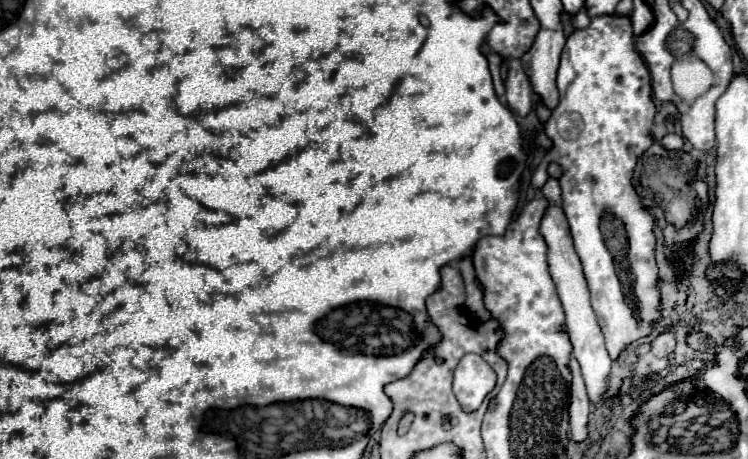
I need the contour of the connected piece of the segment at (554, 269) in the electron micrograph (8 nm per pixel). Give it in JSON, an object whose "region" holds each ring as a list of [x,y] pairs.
{"region":[[[548,178],[546,186],[542,188],[542,196],[546,196],[548,202],[550,202],[550,208],[548,208],[548,212],[546,212],[546,216],[542,218],[542,224],[540,224],[540,232],[542,232],[542,236],[548,244],[550,274],[554,278],[558,296],[562,300],[564,312],[566,312],[566,326],[568,326],[570,340],[572,340],[572,346],[574,346],[574,358],[580,364],[580,370],[582,370],[582,376],[584,376],[584,382],[586,382],[586,390],[588,390],[588,398],[590,398],[592,404],[598,404],[608,390],[612,360],[606,352],[604,336],[602,336],[602,330],[598,326],[596,314],[590,306],[590,292],[588,292],[588,284],[586,284],[586,278],[584,278],[584,272],[582,272],[582,262],[580,262],[578,254],[574,252],[570,228],[568,228],[566,216],[562,212],[562,194],[560,194],[558,180]]]}

